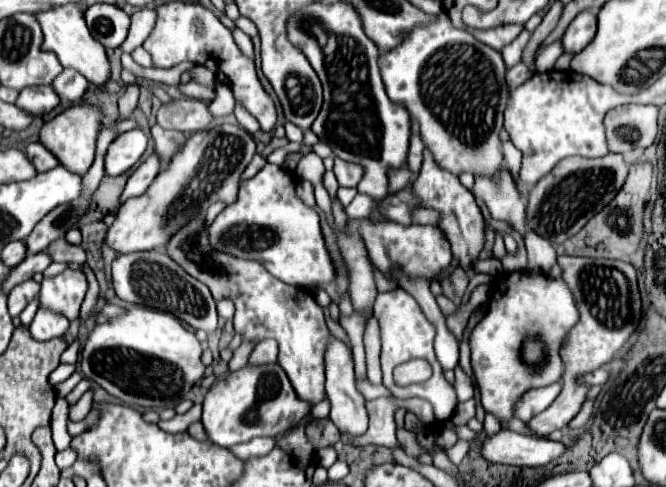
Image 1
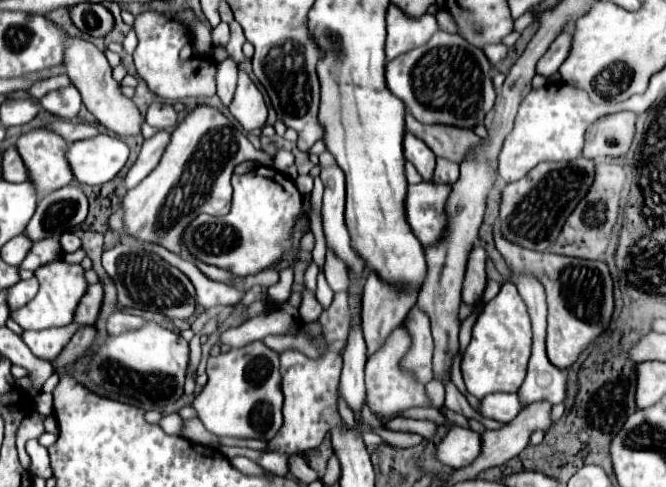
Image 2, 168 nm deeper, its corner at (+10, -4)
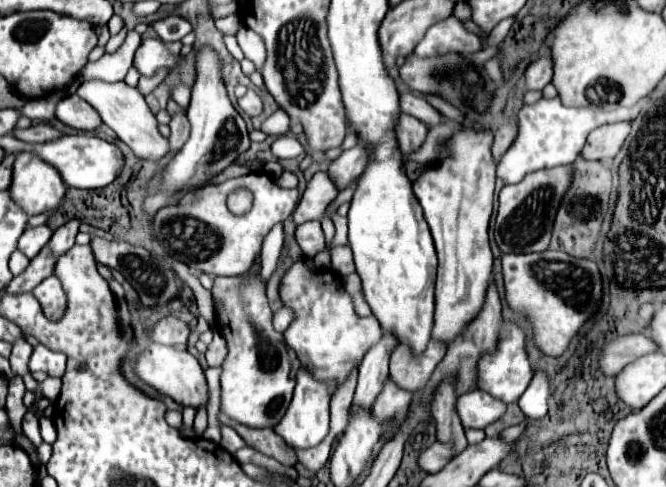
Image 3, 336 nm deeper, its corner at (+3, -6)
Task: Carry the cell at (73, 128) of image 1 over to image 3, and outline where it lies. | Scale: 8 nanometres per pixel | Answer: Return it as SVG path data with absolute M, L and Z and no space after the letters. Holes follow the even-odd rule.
M21 151L13 165L13 183L9 191L27 215L39 215L53 211L61 203L67 185L59 171L45 163L37 153Z

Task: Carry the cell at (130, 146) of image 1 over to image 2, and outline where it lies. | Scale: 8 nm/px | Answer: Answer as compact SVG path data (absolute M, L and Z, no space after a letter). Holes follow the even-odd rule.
M112 135L74 141L66 149L66 161L70 163L74 179L82 185L104 185L116 177L126 159L126 143Z

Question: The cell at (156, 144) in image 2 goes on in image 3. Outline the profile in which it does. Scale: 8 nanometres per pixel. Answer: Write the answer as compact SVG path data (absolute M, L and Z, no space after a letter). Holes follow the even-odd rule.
M179 113L179 115L175 115L175 117L171 119L169 127L171 127L171 135L169 135L169 151L171 151L171 153L177 153L177 151L185 145L187 137L189 137L189 121L187 121L185 115Z

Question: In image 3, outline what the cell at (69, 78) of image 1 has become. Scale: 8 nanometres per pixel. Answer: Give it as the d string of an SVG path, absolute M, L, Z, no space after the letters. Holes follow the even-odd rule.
M79 95L63 97L55 107L55 117L61 123L67 123L69 127L75 127L81 131L95 131L101 125L101 117Z

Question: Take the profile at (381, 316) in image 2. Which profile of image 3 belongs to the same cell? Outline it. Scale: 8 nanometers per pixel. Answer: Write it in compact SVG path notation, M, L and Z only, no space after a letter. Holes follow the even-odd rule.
M383 331L383 337L379 339L379 343L375 343L365 353L359 365L359 383L357 383L353 401L367 411L371 411L371 405L379 395L385 377L389 375L389 357L397 345L399 345L399 339L393 333Z

